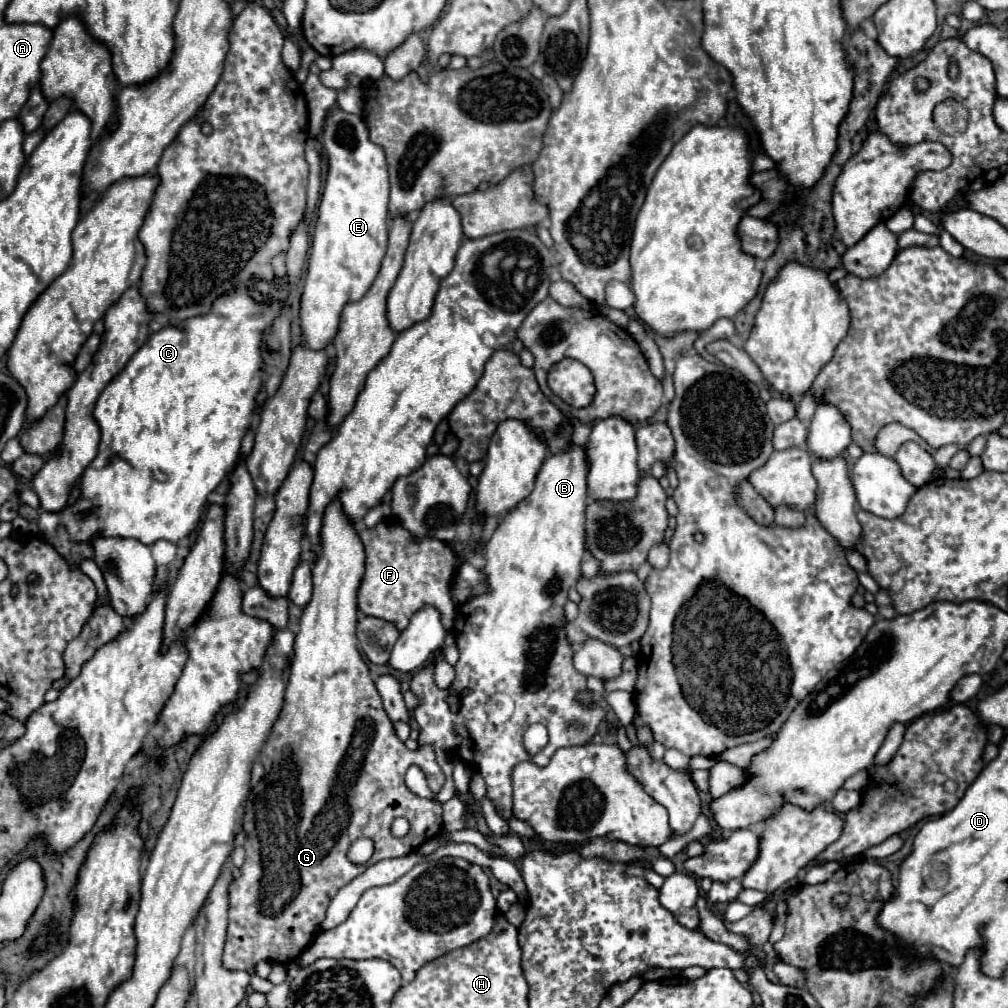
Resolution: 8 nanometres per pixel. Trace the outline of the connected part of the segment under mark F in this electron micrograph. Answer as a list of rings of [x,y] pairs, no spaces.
[[[381,522],[373,530],[359,530],[361,542],[367,552],[367,572],[359,588],[359,610],[365,616],[377,616],[393,622],[399,630],[405,630],[411,616],[425,604],[433,604],[441,610],[443,626],[449,630],[455,620],[455,604],[451,600],[451,578],[457,568],[457,558],[447,542],[437,538],[425,538],[425,542],[413,542],[411,534],[391,522]]]

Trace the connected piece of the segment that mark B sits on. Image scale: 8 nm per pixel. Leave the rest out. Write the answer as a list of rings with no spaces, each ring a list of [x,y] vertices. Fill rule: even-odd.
[[[571,442],[569,450],[551,454],[543,462],[535,478],[533,492],[503,516],[501,524],[491,536],[485,548],[487,566],[483,568],[489,578],[489,590],[487,594],[471,598],[469,602],[461,604],[461,610],[455,622],[457,650],[461,650],[461,658],[455,664],[453,688],[457,690],[457,694],[461,694],[461,690],[465,688],[471,688],[471,694],[459,700],[459,710],[455,714],[449,710],[445,702],[445,698],[449,696],[449,690],[439,690],[435,686],[431,664],[427,664],[411,680],[411,690],[415,690],[417,696],[421,698],[421,706],[413,710],[413,718],[421,728],[419,744],[433,746],[437,764],[445,774],[443,788],[433,794],[437,802],[447,802],[453,798],[453,782],[451,782],[453,762],[443,752],[445,750],[453,752],[457,748],[459,750],[463,748],[465,764],[479,766],[479,760],[481,760],[481,776],[485,778],[485,784],[487,784],[487,796],[499,808],[499,814],[503,818],[511,818],[513,786],[511,786],[509,774],[513,766],[523,760],[537,762],[537,766],[545,766],[545,762],[549,762],[549,756],[553,756],[557,748],[587,744],[605,716],[605,710],[599,706],[583,706],[575,702],[577,692],[585,690],[587,686],[585,686],[585,676],[573,668],[573,662],[571,662],[573,652],[565,638],[565,618],[563,618],[563,604],[567,602],[569,588],[577,584],[577,578],[581,574],[581,556],[585,552],[585,508],[589,502],[587,470],[589,466],[587,466],[585,446],[577,446]],[[497,692],[509,694],[515,702],[515,714],[505,724],[499,724],[499,726],[489,722],[485,714],[485,702]],[[537,722],[549,728],[549,742],[535,756],[531,756],[523,746],[523,734],[531,724],[537,724]]]

